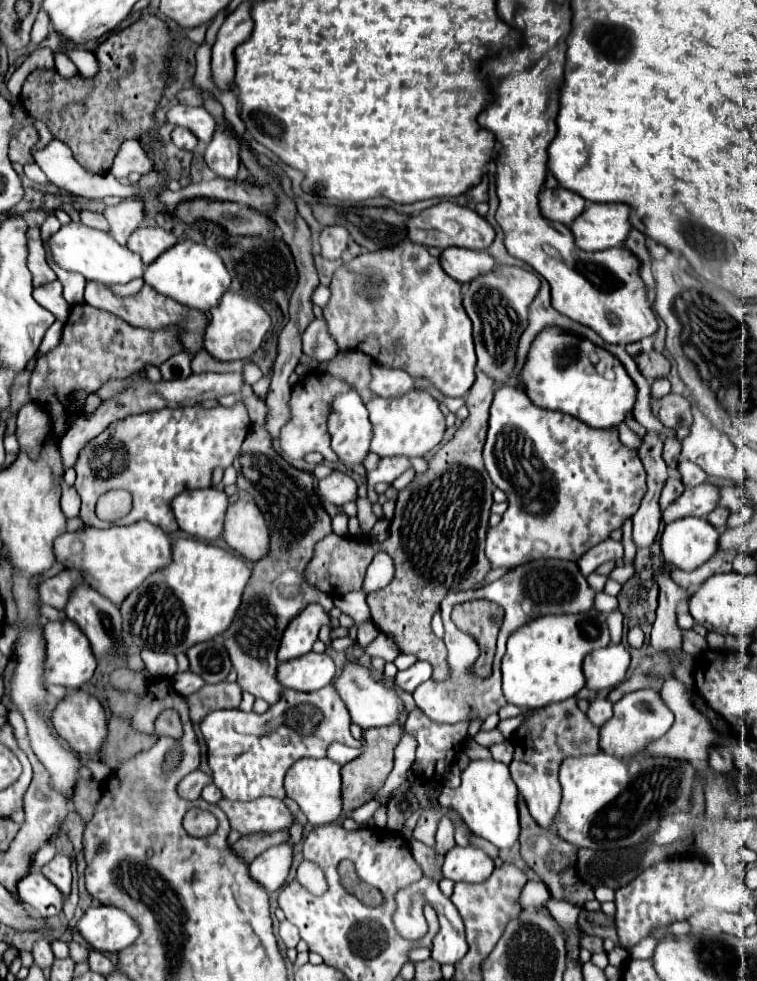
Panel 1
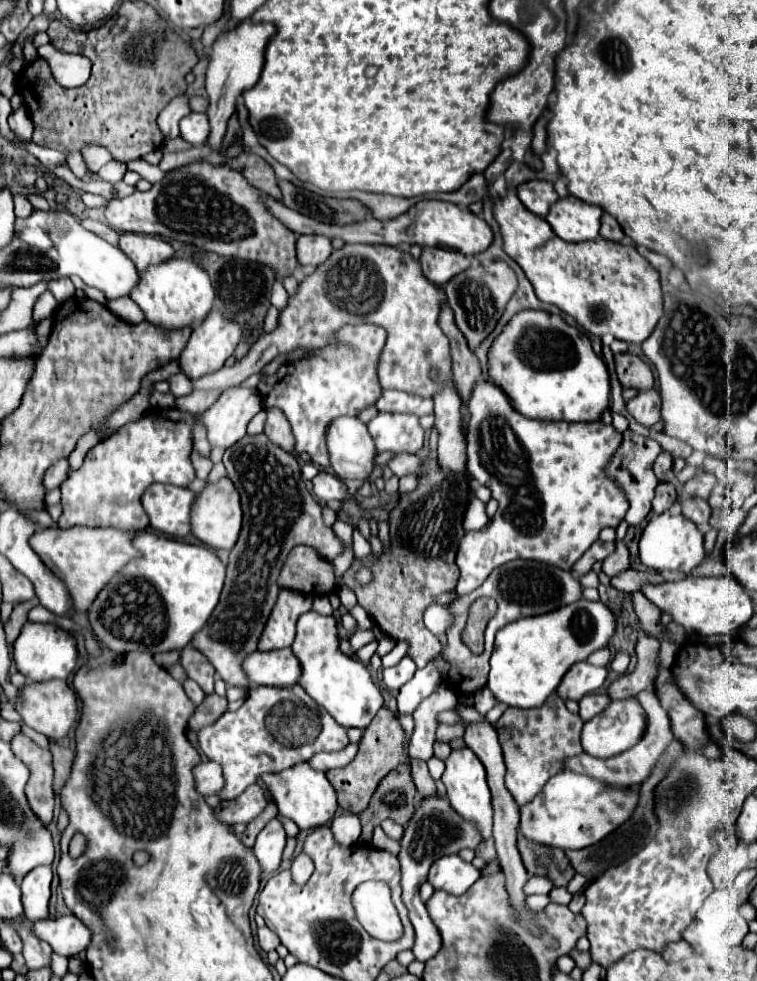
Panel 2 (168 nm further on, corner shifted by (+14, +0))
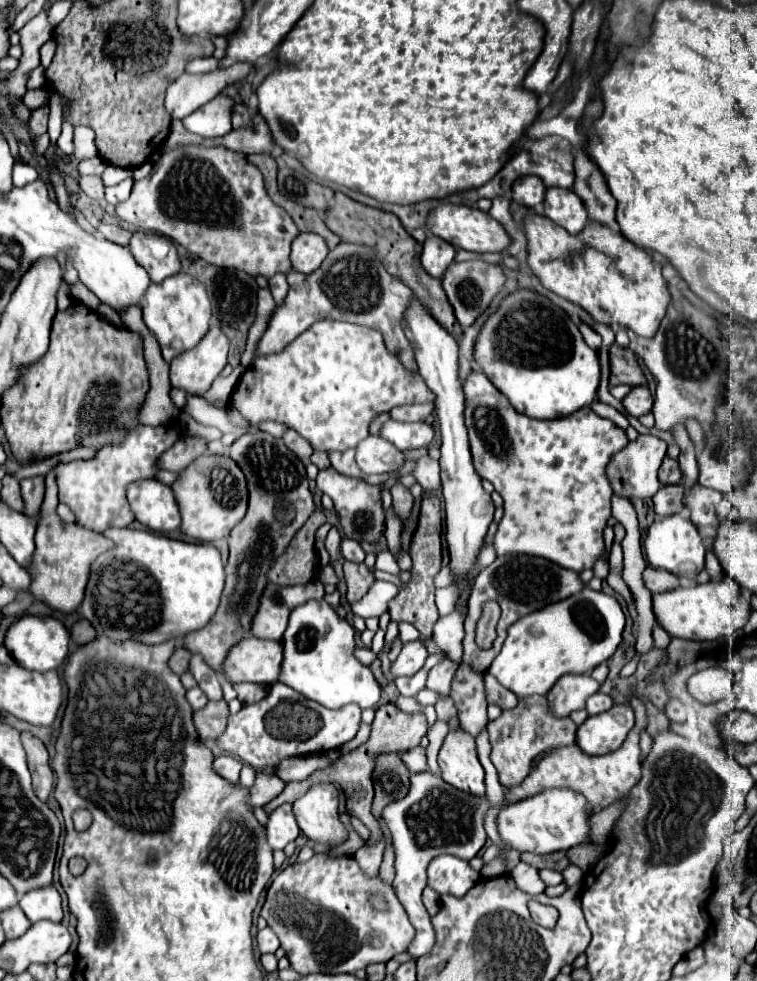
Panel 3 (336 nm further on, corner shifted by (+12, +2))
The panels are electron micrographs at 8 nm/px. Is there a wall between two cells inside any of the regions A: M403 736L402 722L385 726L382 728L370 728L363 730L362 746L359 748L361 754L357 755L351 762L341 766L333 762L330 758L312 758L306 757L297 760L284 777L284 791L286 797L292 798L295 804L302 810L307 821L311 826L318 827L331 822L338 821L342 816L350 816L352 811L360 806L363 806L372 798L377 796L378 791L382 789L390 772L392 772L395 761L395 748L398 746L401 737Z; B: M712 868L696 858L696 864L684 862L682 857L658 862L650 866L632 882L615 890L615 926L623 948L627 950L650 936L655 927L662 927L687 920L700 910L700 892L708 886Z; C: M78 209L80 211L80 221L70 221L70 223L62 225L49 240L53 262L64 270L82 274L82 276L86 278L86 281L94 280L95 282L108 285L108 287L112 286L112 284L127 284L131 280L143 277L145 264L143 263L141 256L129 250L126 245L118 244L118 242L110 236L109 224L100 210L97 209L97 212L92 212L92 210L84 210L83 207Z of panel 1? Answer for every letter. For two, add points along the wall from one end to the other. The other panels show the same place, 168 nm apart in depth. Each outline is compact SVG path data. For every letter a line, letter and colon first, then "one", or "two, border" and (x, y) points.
A: two, border (341, 766), (340, 799), (342, 815)
B: one
C: two, border (79, 222), (81, 221), (92, 227), (108, 231)

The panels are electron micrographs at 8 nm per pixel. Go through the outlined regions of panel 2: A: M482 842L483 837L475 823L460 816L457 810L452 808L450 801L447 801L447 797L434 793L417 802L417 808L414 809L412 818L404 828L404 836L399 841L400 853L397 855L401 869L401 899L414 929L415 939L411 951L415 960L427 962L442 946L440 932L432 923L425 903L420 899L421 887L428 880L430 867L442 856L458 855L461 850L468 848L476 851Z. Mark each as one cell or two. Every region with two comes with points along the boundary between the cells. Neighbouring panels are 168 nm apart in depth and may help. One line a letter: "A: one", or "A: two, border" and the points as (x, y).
A: one

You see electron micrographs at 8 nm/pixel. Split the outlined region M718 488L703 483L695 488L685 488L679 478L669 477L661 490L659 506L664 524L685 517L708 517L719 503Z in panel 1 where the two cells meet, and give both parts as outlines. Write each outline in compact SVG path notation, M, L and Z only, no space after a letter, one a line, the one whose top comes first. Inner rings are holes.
M669 477L661 490L659 506L661 511L665 510L672 502L676 501L685 490L684 483L679 478Z
M707 483L695 488L685 488L676 501L661 511L661 520L668 524L685 517L708 517L719 503L718 491L716 486Z

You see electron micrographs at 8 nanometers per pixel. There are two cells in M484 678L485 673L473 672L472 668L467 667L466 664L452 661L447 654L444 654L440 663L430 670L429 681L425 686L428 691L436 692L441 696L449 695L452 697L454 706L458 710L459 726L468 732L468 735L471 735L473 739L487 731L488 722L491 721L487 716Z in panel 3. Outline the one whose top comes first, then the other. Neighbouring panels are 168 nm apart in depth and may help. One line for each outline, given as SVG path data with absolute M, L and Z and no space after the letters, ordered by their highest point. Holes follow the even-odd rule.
M444 654L440 663L430 670L429 681L425 688L441 696L449 695L451 693L452 680L459 666L459 662L452 661L447 654Z
M460 663L452 680L451 693L458 710L460 727L473 739L487 731L487 700L484 687L485 673L473 672L472 668Z

